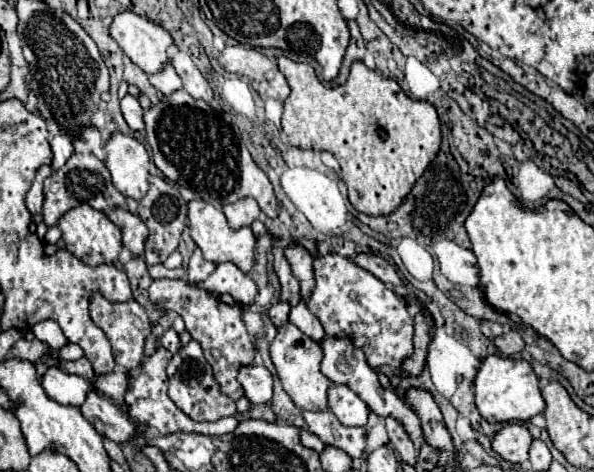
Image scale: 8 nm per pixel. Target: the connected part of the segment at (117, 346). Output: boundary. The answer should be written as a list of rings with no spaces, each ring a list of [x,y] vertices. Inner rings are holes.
[[[91,292],[89,296],[89,314],[91,320],[107,334],[111,346],[113,346],[113,358],[115,364],[123,366],[127,372],[133,372],[141,366],[143,362],[143,348],[145,348],[145,338],[151,334],[151,322],[145,310],[137,302],[109,302],[105,300],[99,292]]]

